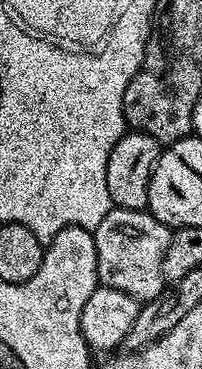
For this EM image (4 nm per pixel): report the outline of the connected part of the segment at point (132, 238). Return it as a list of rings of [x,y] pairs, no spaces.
[[[113,208],[93,231],[97,244],[97,273],[100,283],[133,296],[140,304],[155,302],[165,289],[161,260],[169,248],[172,227],[161,224],[147,210]]]

